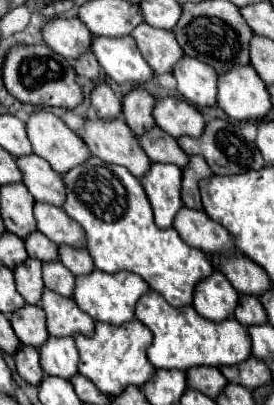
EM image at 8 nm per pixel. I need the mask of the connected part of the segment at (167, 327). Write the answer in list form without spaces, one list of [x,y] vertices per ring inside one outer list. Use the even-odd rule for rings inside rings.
[[[156,291],[146,293],[136,305],[136,317],[142,321],[154,335],[154,341],[148,349],[148,359],[158,369],[182,369],[188,371],[192,367],[224,367],[238,365],[252,357],[252,339],[246,327],[242,327],[234,317],[212,323],[200,317],[194,307],[176,309],[164,301],[164,297]]]

